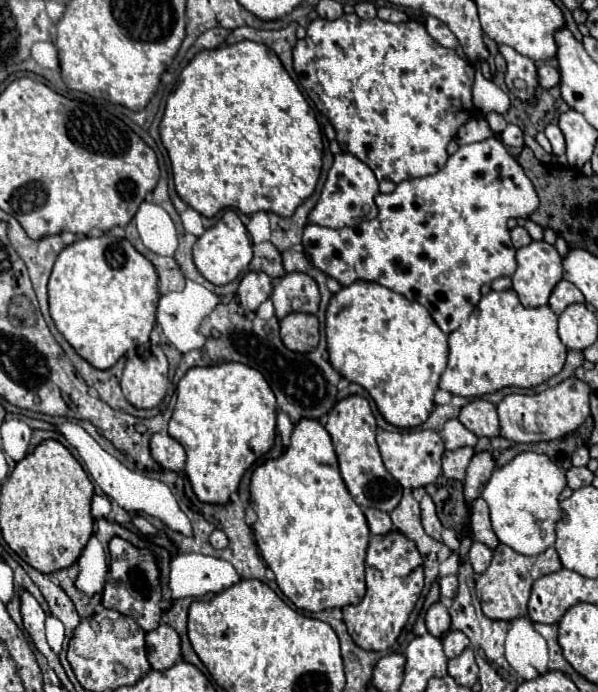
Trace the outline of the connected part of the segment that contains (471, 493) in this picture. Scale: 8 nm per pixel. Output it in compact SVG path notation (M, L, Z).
M477 453L467 469L467 477L465 477L465 503L467 507L481 497L481 491L487 483L487 479L491 477L495 469L495 461L491 453Z

